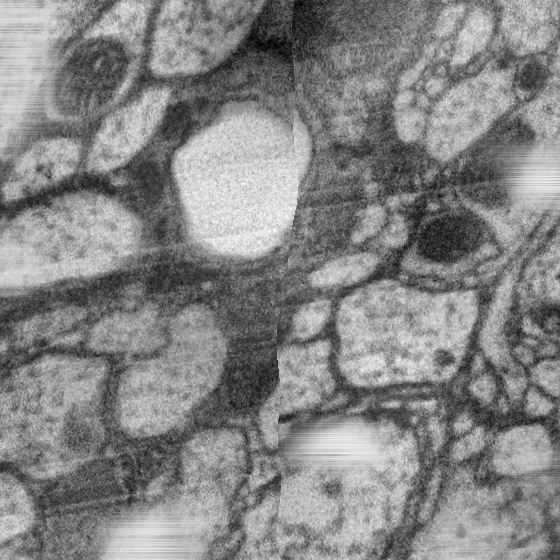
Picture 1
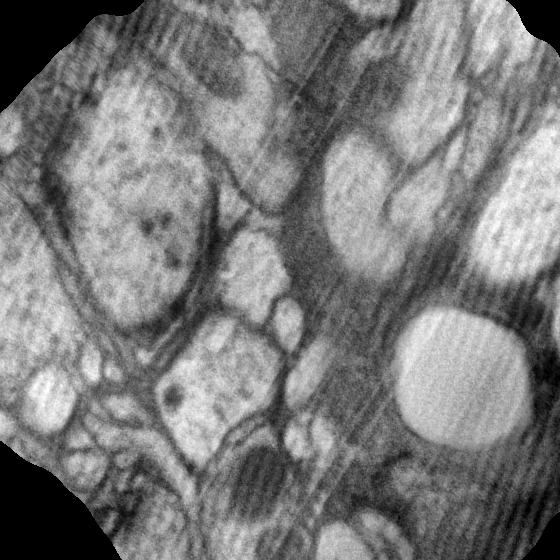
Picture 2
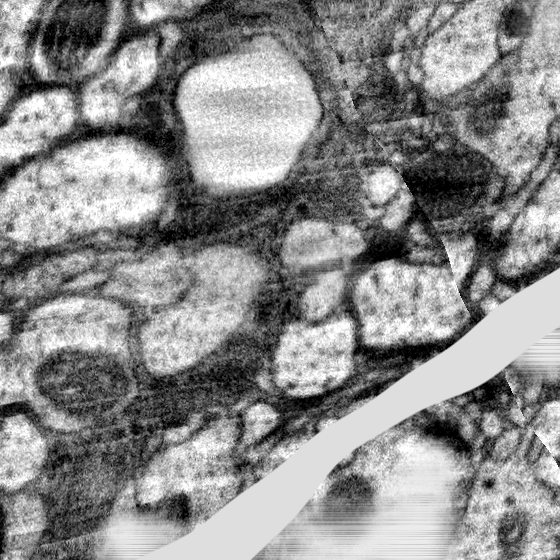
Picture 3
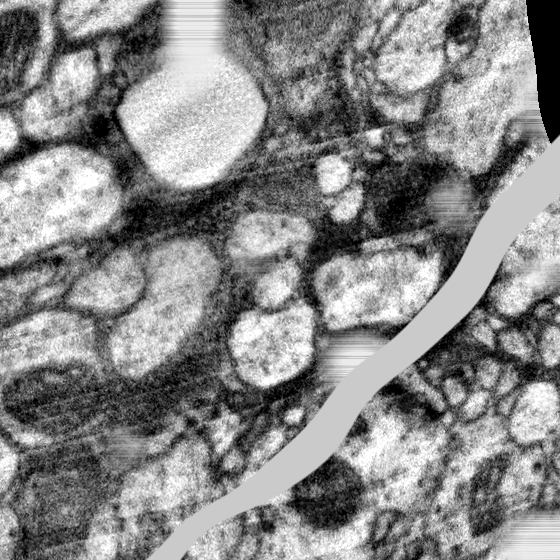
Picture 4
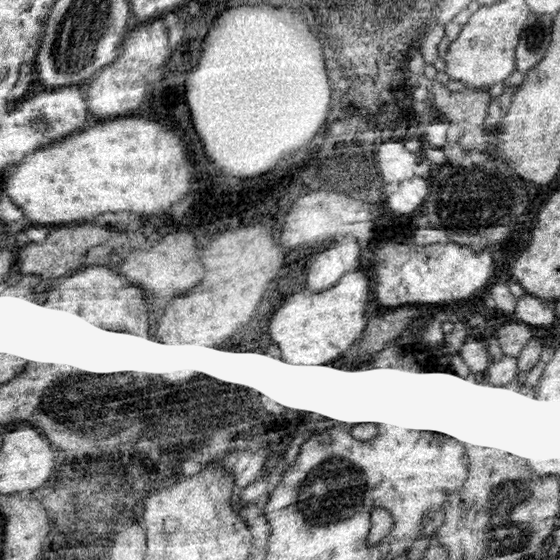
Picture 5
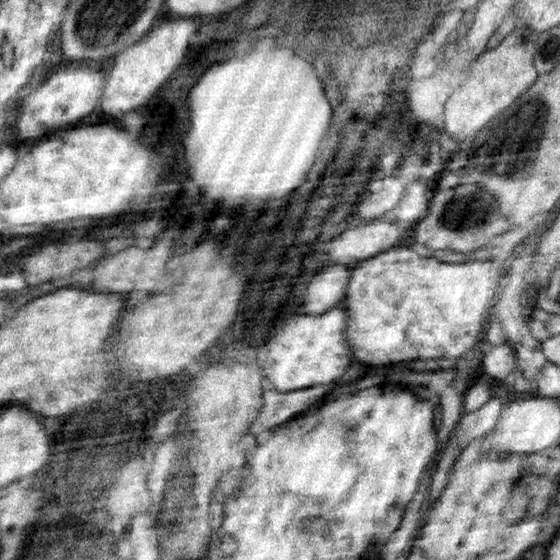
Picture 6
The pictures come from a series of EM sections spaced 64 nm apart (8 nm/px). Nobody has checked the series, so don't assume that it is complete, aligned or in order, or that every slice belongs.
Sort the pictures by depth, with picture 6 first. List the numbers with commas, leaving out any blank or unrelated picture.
6, 1, 2, 3, 4, 5

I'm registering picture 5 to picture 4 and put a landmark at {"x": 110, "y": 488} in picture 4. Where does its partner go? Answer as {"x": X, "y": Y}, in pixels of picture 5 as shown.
{"x": 137, "y": 503}

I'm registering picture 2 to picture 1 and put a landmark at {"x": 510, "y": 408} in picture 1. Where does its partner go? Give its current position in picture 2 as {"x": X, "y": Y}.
{"x": 91, "y": 414}

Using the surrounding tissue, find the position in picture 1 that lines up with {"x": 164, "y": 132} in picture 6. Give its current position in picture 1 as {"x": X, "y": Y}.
{"x": 146, "y": 194}

